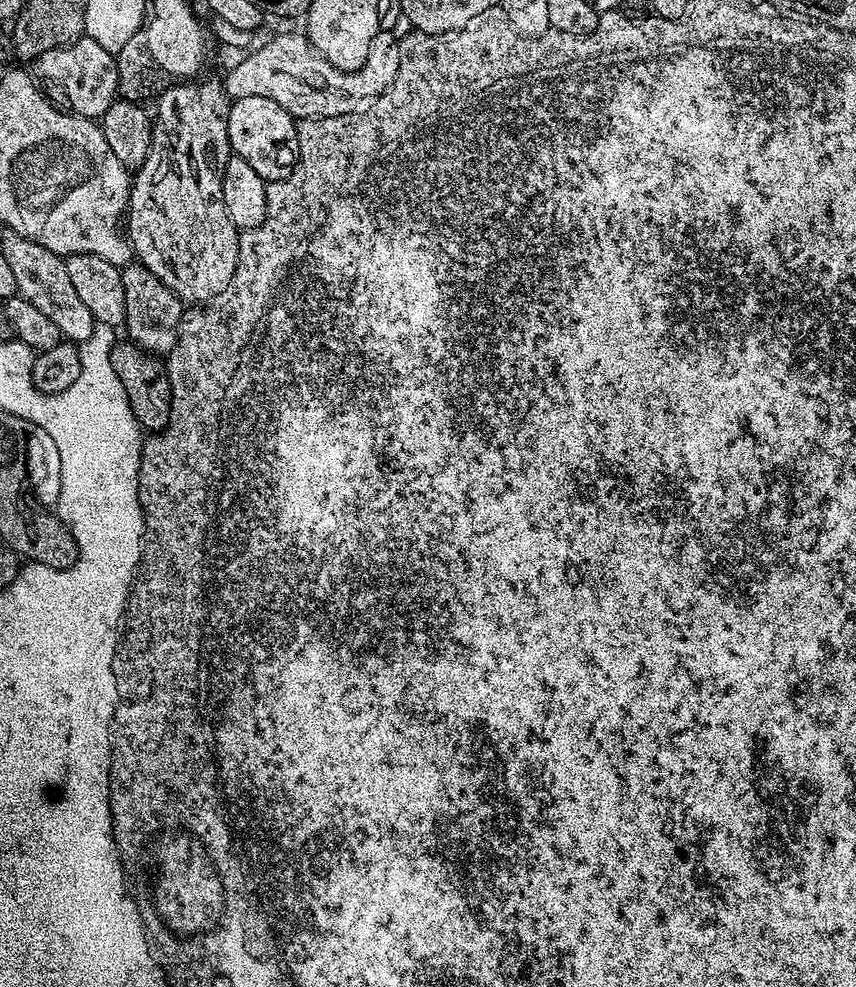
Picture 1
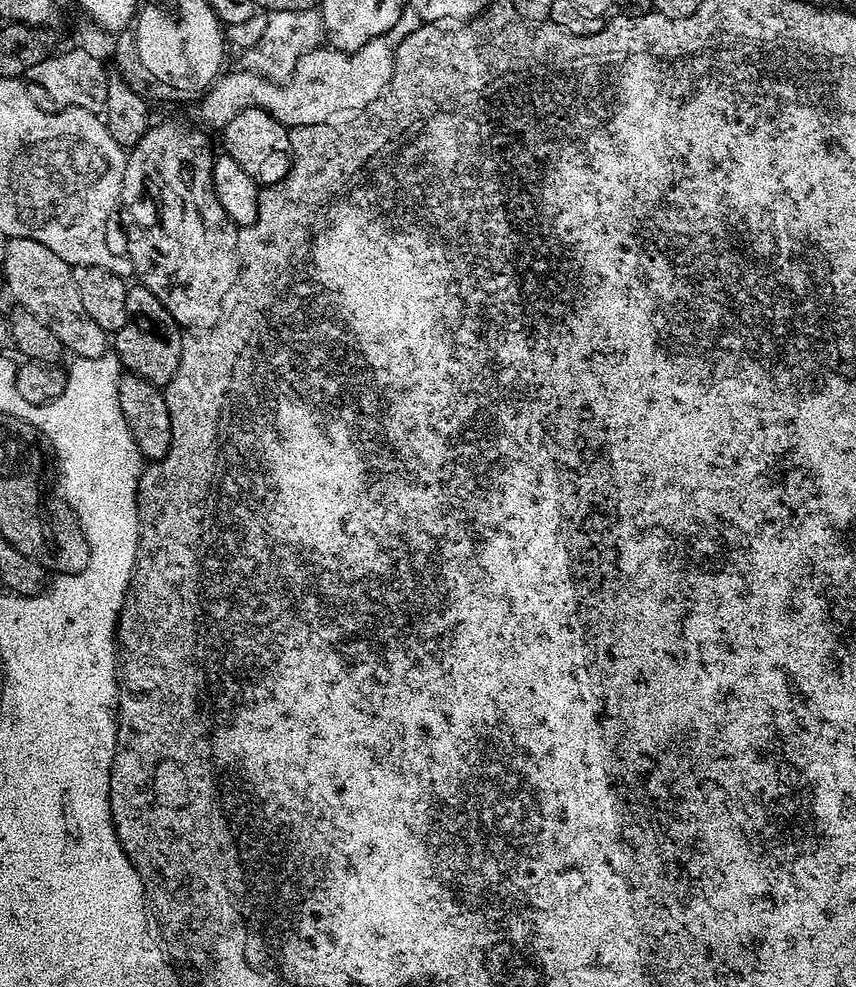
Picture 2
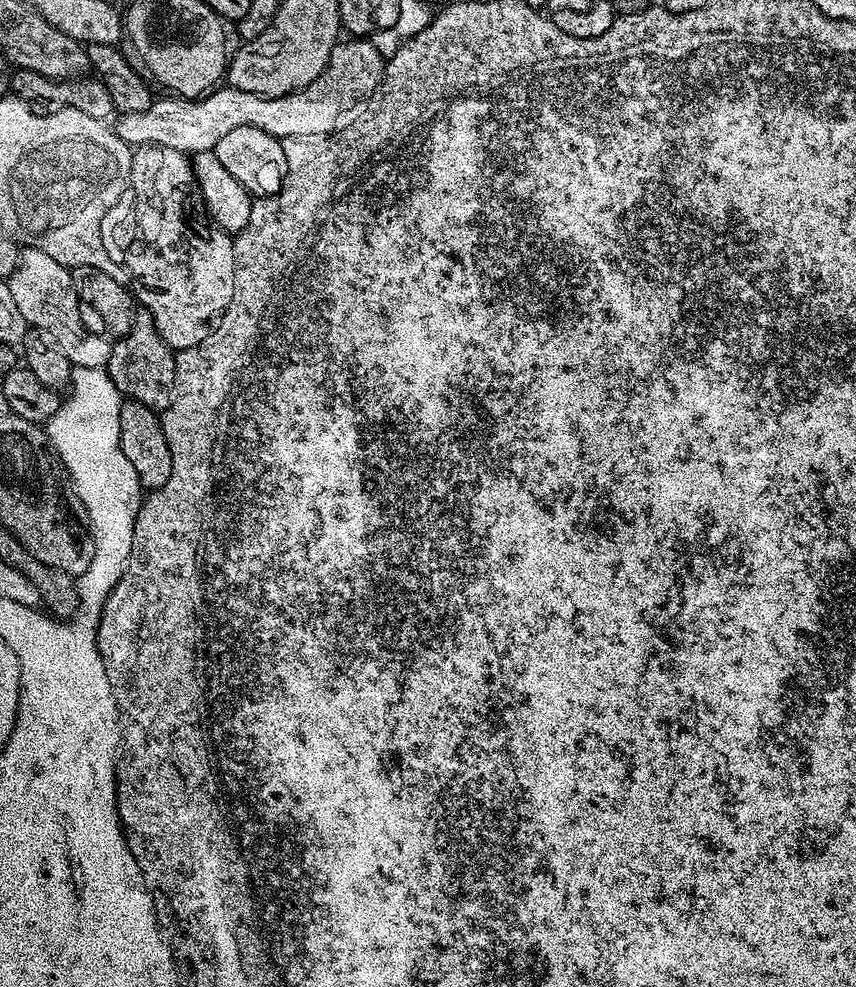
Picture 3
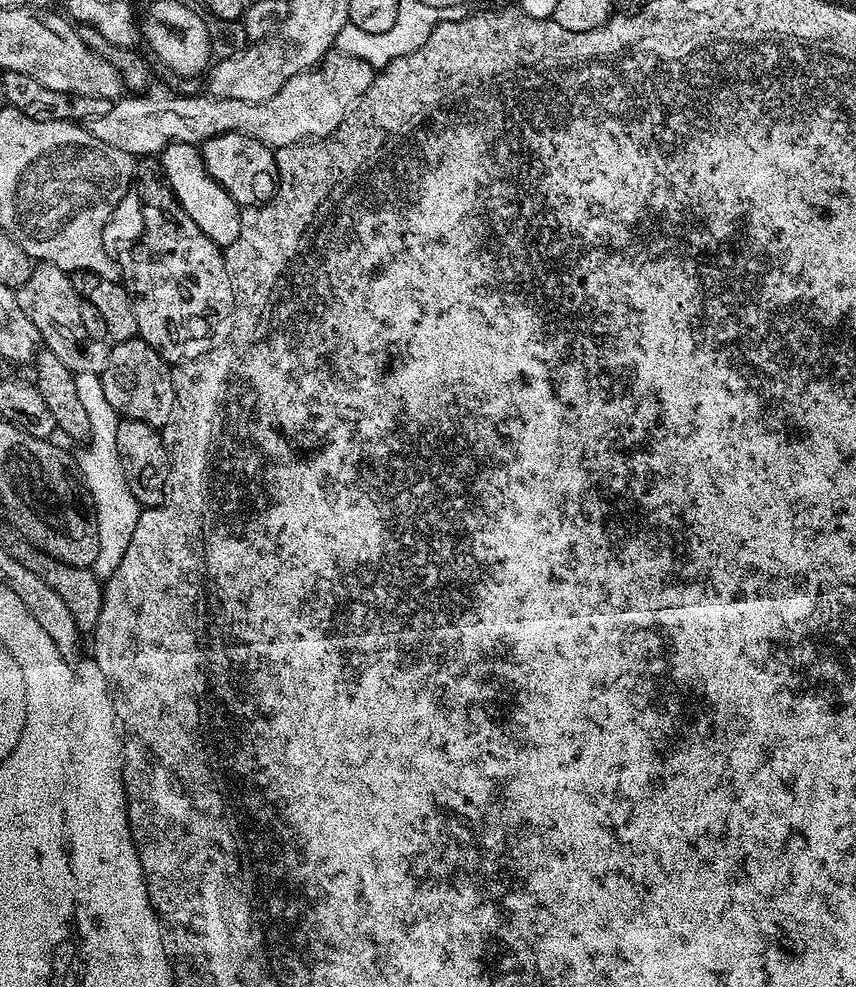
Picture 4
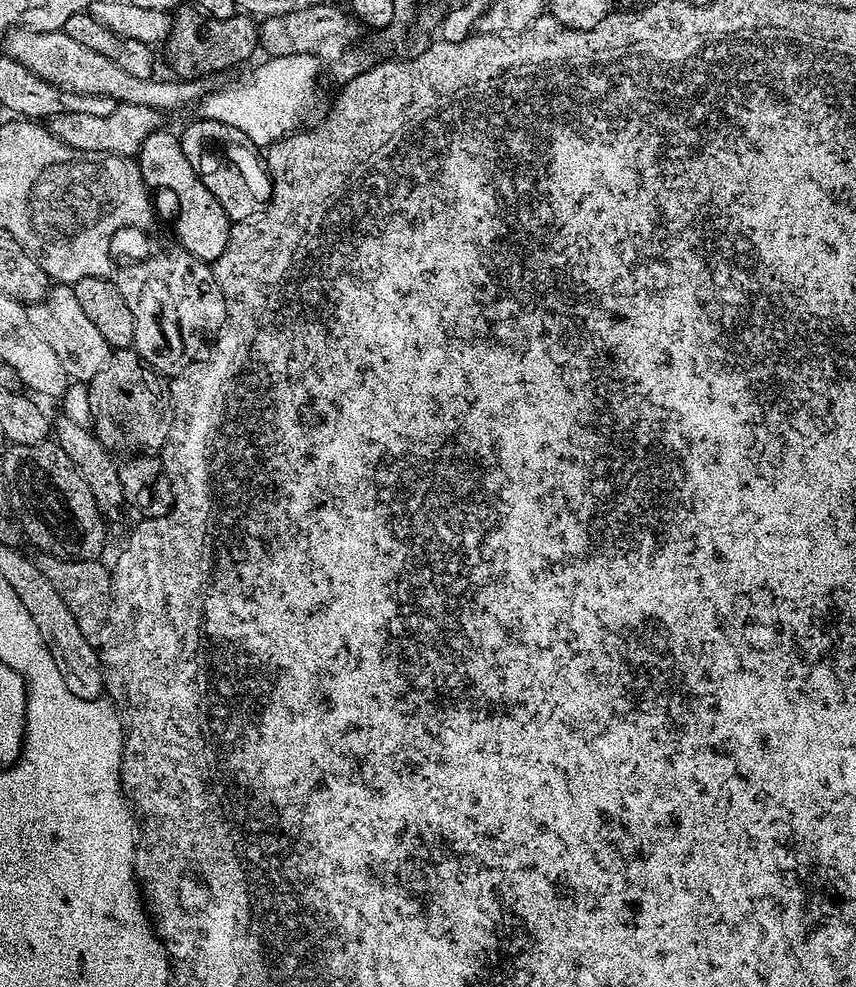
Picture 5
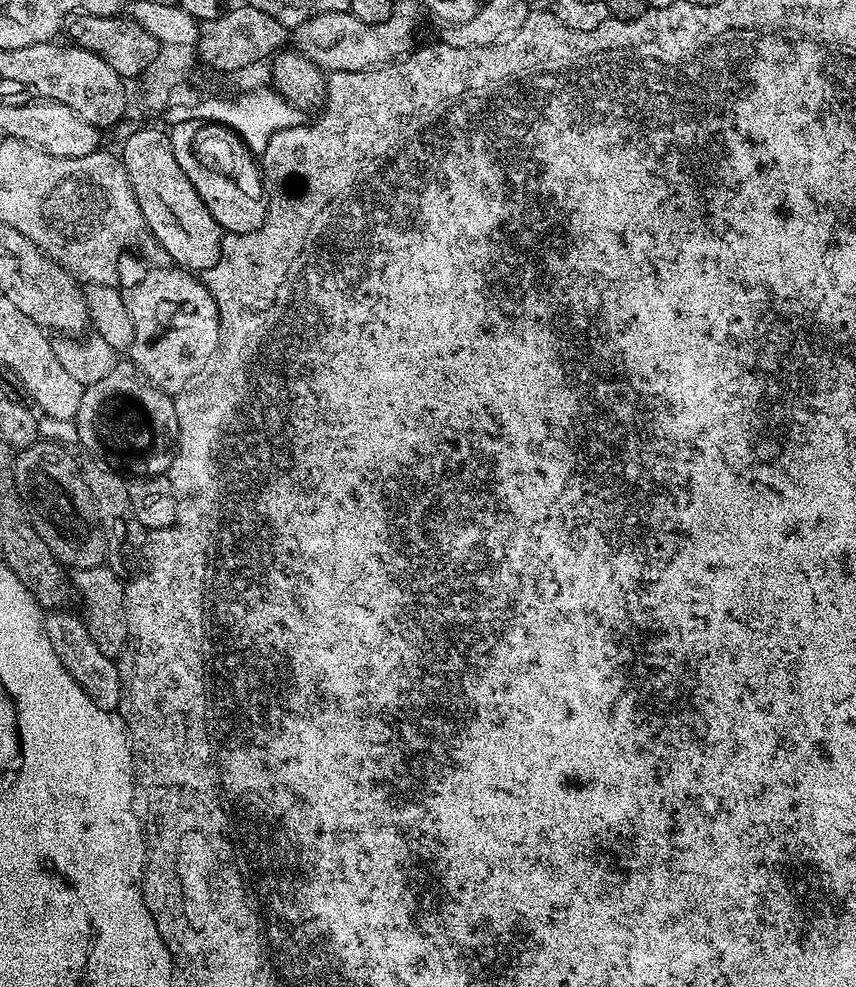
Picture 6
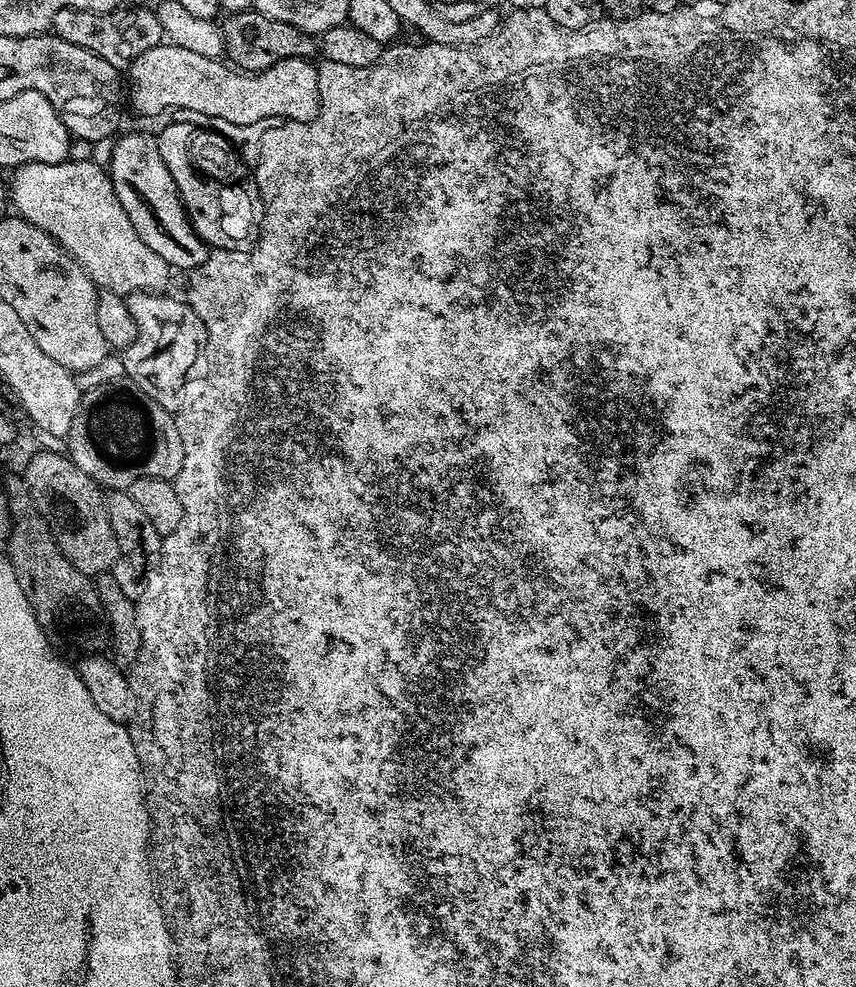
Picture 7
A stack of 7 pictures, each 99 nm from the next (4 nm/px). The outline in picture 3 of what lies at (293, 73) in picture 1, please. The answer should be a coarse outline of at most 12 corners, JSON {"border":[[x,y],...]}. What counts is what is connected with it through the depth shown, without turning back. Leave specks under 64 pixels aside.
{"border":[[344,38],[287,96],[220,86],[123,113],[129,146],[185,154],[254,126],[277,138],[337,131],[376,91],[386,58]]}

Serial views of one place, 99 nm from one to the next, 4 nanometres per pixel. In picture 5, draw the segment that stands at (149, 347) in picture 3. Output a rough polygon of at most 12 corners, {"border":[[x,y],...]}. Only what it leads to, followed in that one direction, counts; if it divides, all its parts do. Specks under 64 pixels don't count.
{"border":[[115,349],[88,382],[102,418],[172,418],[165,377]]}

